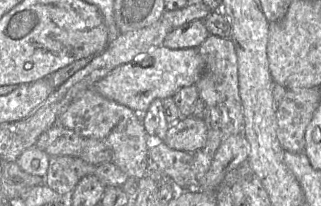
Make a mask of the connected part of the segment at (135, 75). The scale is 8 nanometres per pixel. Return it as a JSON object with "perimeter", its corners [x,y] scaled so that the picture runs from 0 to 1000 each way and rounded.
{"perimeter":[[[474,233],[414,296],[380,311],[293,413],[321,471],[402,519],[424,549],[452,549],[483,481],[542,466],[561,432],[611,413],[632,359],[639,301],[617,233]]]}

